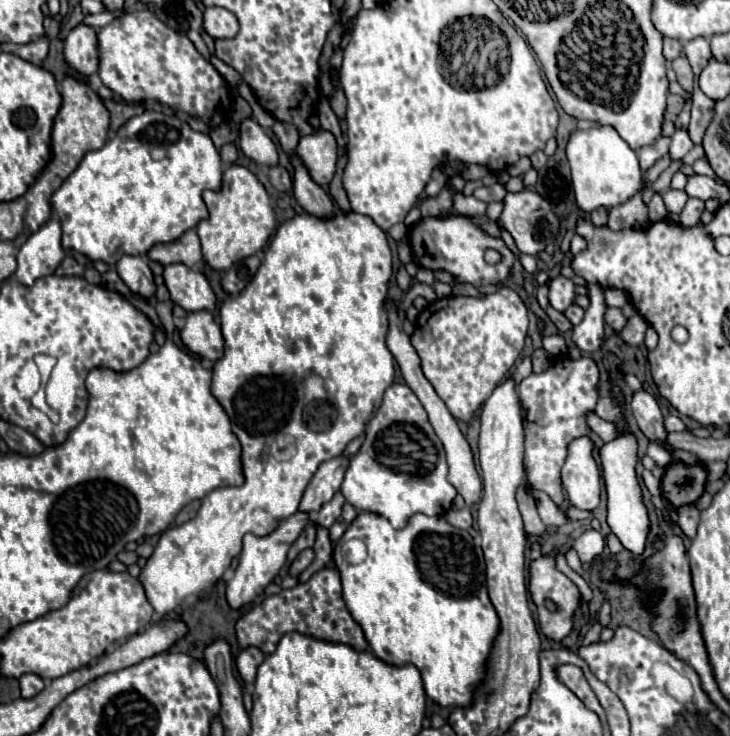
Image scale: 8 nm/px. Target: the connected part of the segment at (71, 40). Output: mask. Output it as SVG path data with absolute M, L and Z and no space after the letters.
M77 25L65 39L63 55L67 67L89 77L97 71L99 51L97 51L97 33L87 25Z

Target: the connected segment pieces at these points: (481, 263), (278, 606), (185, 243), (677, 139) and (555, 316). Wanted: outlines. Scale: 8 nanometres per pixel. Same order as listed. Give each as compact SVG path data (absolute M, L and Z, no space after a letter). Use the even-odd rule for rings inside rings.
M445 217L445 219L423 219L419 225L411 229L411 247L415 261L421 267L427 269L445 269L457 277L459 283L471 283L471 285L485 285L485 283L503 283L511 275L511 265L515 261L515 255L509 251L505 241L489 237L485 231L481 231L477 225L463 217ZM485 249L495 249L501 255L501 261L495 265L485 263Z
M325 567L317 571L307 583L295 585L295 589L285 589L279 595L267 597L261 605L253 607L237 621L237 639L241 647L255 645L265 655L271 655L279 643L279 639L289 631L299 631L303 635L311 635L325 641L347 643L355 649L367 649L365 635L361 627L353 621L351 613L345 607L341 597L341 577L333 567Z
M189 229L187 233L183 233L177 241L173 243L157 243L147 251L147 257L151 257L153 261L161 263L161 265L169 265L169 263L183 263L187 267L193 267L195 263L199 263L203 259L201 255L201 243L199 237L195 233L195 229Z
M677 129L677 131L673 133L671 145L669 145L669 157L671 157L671 161L679 161L691 147L693 147L693 143L691 143L691 139L689 139L689 133Z
M551 305L545 309L545 313L549 315L549 319L555 323L555 327L559 329L559 333L565 333L565 331L569 331L573 325L567 321L567 317L563 315L563 313L559 313L559 311L555 311Z

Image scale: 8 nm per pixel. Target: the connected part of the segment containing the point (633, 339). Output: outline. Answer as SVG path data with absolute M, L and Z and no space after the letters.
M633 315L627 319L627 325L621 329L619 337L623 339L623 343L631 345L631 347L639 347L643 345L643 337L645 337L645 321L639 315Z

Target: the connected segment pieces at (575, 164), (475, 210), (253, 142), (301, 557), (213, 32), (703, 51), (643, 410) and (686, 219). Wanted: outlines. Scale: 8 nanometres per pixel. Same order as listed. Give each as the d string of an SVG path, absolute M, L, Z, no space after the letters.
M609 125L591 127L591 129L575 129L571 131L567 143L567 159L573 175L573 191L577 197L577 205L589 213L597 207L615 207L625 203L641 189L643 171L639 169L637 153L627 145L627 141Z
M455 193L455 201L453 201L453 209L459 211L461 215L473 215L473 217L481 217L485 215L487 203L475 199L475 197L463 197L461 193Z
M243 119L239 129L241 151L263 165L277 165L277 147L255 119Z
M305 549L305 551L301 551L299 555L297 555L297 559L289 565L289 575L291 577L297 577L311 561L313 561L313 557L315 557L315 553L313 553L313 549Z
M207 7L203 13L203 29L213 39L233 39L239 33L239 21L223 7Z
M693 39L685 43L685 55L693 67L693 73L699 75L701 69L707 65L711 59L711 49L709 49L709 39Z
M637 391L631 397L631 411L637 419L637 425L645 433L647 439L665 439L663 415L653 395L647 391Z
M691 197L691 199L687 201L687 205L685 205L683 213L679 215L681 223L683 223L683 225L687 225L687 227L695 225L695 223L701 219L701 213L703 213L703 209L705 209L703 201L701 201L701 199L693 199L693 197Z

